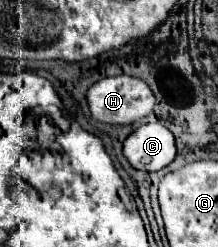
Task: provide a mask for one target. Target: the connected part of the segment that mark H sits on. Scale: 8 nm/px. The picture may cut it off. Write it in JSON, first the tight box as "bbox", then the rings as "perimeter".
{"bbox":[88,76,154,124],"perimeter":[[[110,76],[88,90],[90,112],[110,124],[132,124],[146,118],[154,108],[154,94],[146,82],[134,76]]]}

